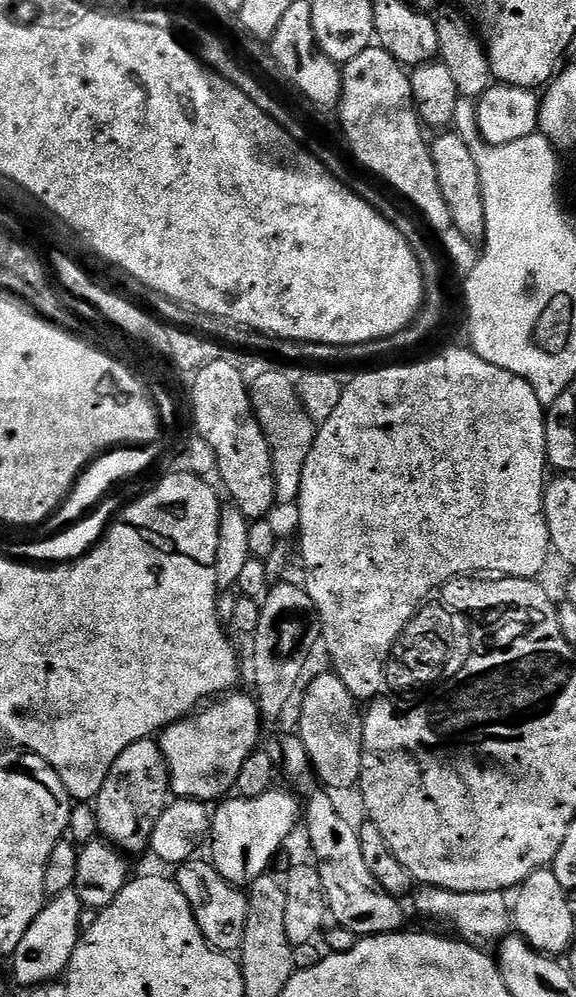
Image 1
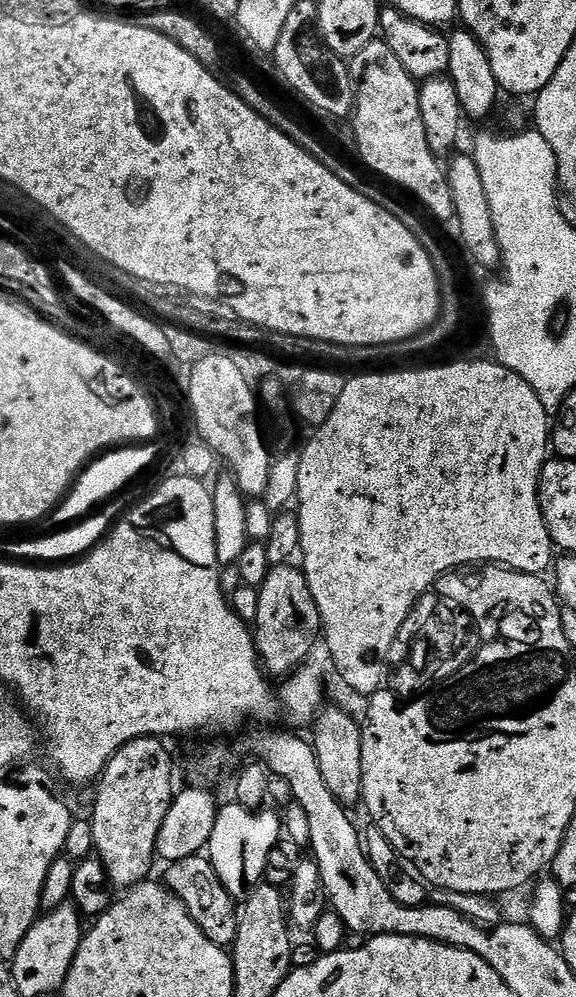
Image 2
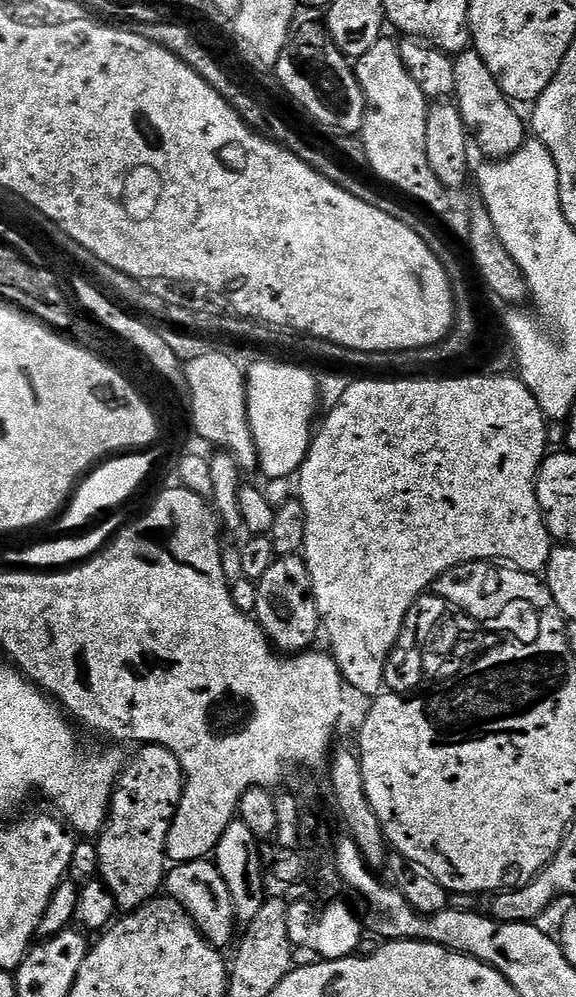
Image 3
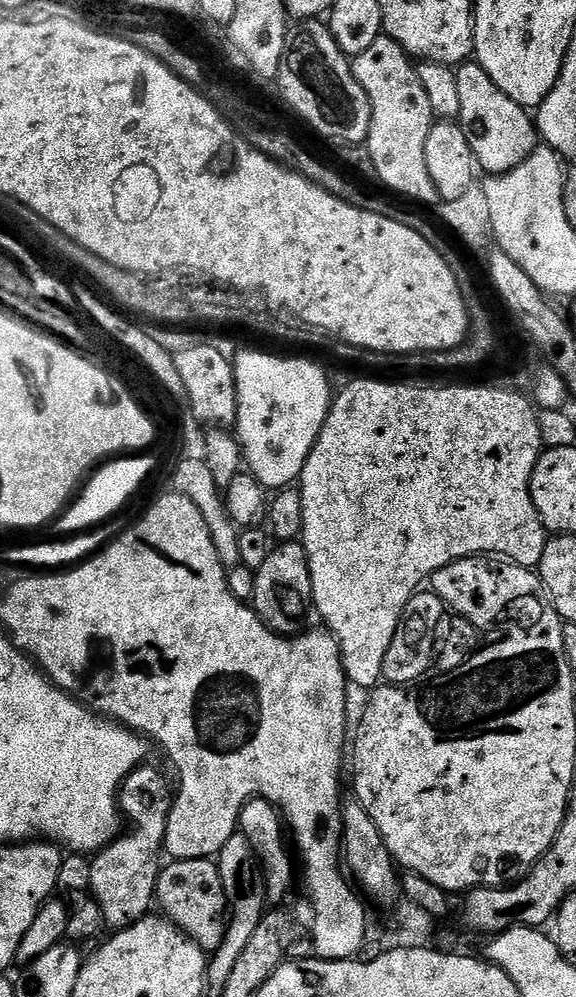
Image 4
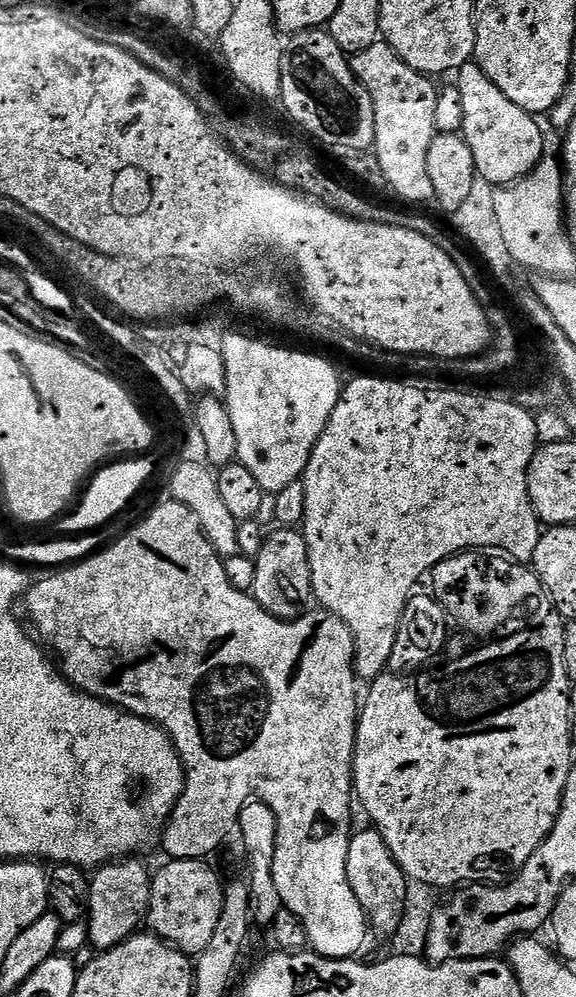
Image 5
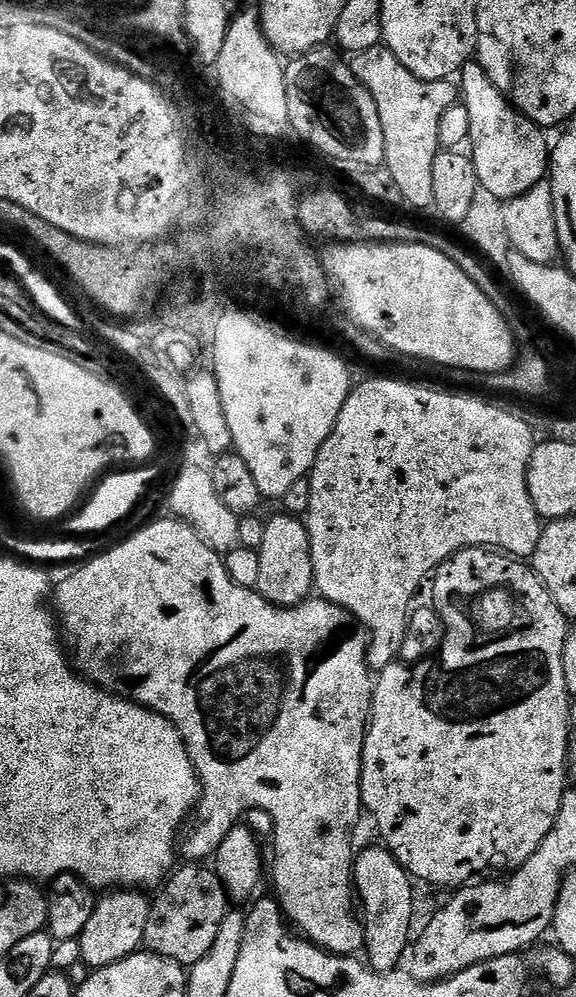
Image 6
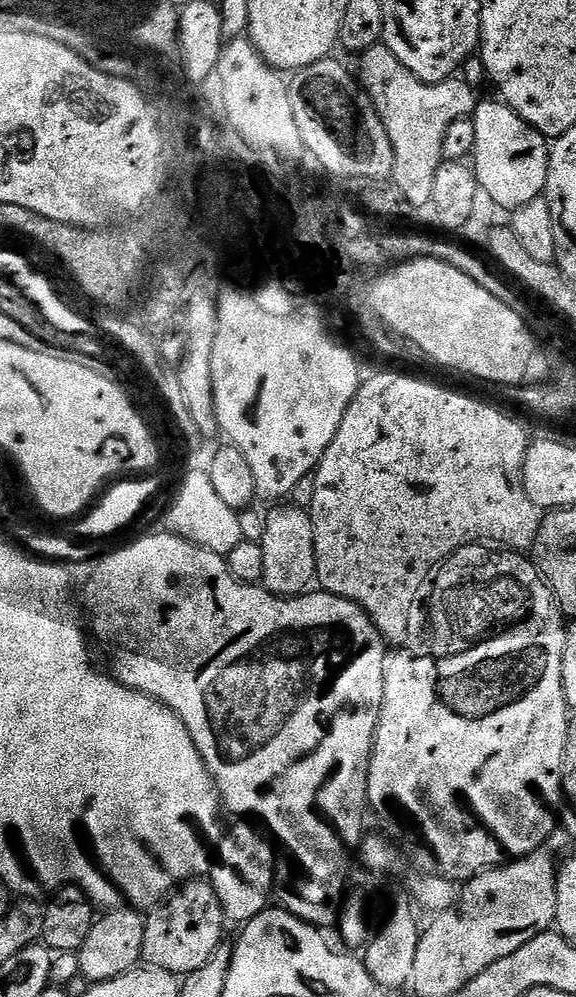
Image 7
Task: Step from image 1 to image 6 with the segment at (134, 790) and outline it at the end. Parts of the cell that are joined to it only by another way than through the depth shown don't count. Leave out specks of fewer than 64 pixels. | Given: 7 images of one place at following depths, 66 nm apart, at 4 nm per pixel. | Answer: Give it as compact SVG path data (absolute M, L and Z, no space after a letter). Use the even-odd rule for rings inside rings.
M108 890L97 899L94 914L90 914L90 923L79 938L80 958L89 968L105 968L141 951L152 909L149 897L144 896L147 895L140 890Z

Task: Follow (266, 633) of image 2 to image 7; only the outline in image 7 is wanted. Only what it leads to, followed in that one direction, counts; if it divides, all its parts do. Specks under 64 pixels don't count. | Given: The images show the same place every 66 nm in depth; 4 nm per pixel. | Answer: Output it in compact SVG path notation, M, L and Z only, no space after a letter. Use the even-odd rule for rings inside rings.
M276 506L268 512L266 518L266 534L262 534L260 545L262 546L262 574L264 575L262 587L266 591L274 593L276 596L289 597L298 596L309 591L310 585L316 580L316 551L314 550L314 538L316 537L316 529L314 520L305 509L295 506L287 506L288 508L280 508L284 506Z

